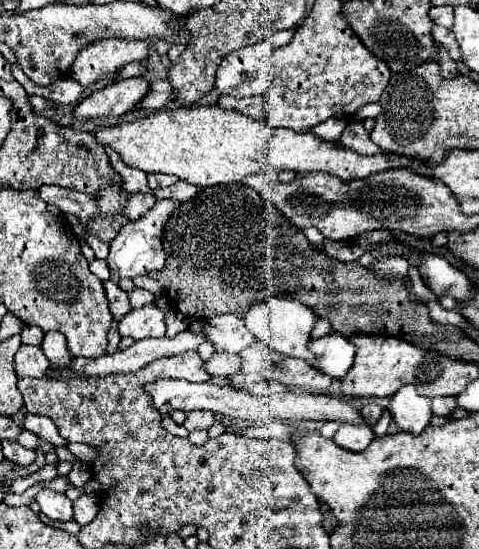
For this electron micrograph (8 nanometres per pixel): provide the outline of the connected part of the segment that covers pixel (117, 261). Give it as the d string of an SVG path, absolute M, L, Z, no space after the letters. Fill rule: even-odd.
M157 199L155 207L149 209L143 217L129 221L127 225L121 227L121 233L111 241L111 251L107 257L109 267L119 275L119 277L135 277L135 275L147 275L149 271L163 269L165 265L165 251L163 251L163 229L169 217L177 211L177 205L181 205L179 199Z

